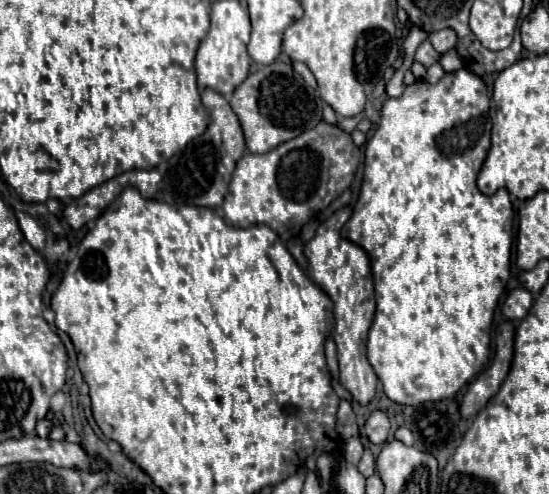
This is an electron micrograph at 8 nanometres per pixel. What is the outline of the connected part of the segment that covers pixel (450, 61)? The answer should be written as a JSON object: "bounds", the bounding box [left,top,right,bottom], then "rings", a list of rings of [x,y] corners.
{"bounds":[440,53,462,73],"rings":[[[446,53],[446,57],[440,57],[440,65],[446,73],[452,73],[452,71],[458,71],[462,67],[462,59],[458,57],[458,53]]]}

